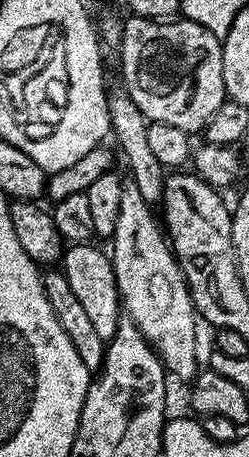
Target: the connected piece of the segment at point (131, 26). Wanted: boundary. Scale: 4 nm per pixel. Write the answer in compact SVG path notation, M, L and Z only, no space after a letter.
M127 16L122 26L122 81L147 122L159 121L191 135L201 134L208 119L228 99L222 41L200 23L185 19L153 21Z

